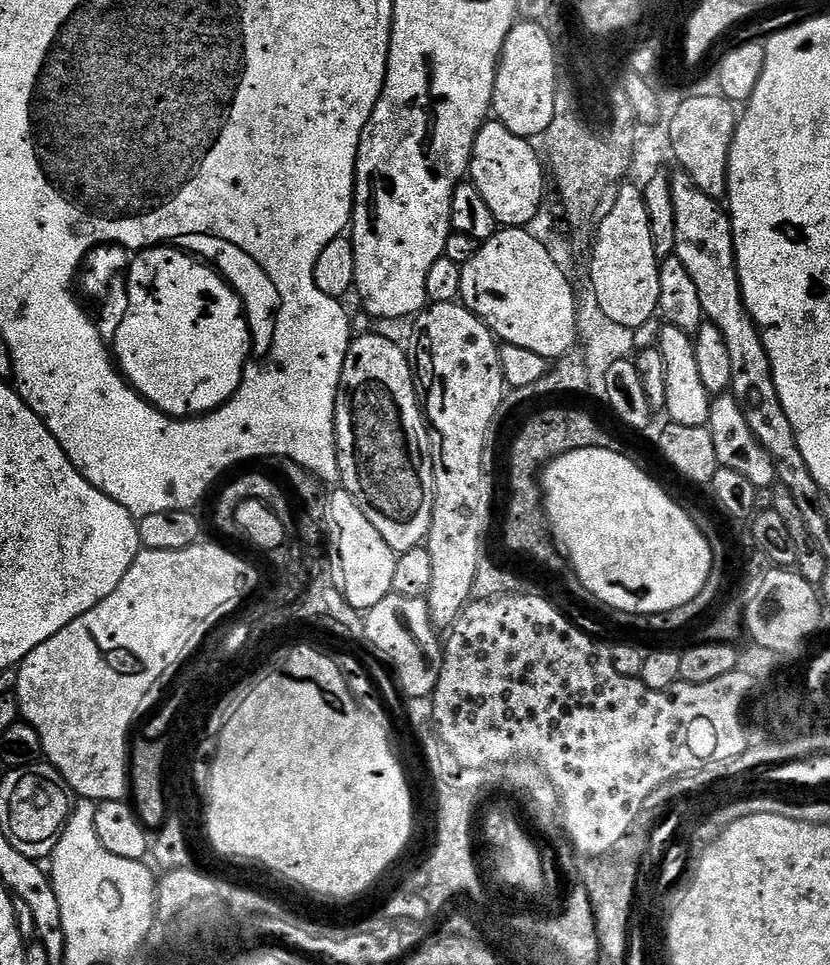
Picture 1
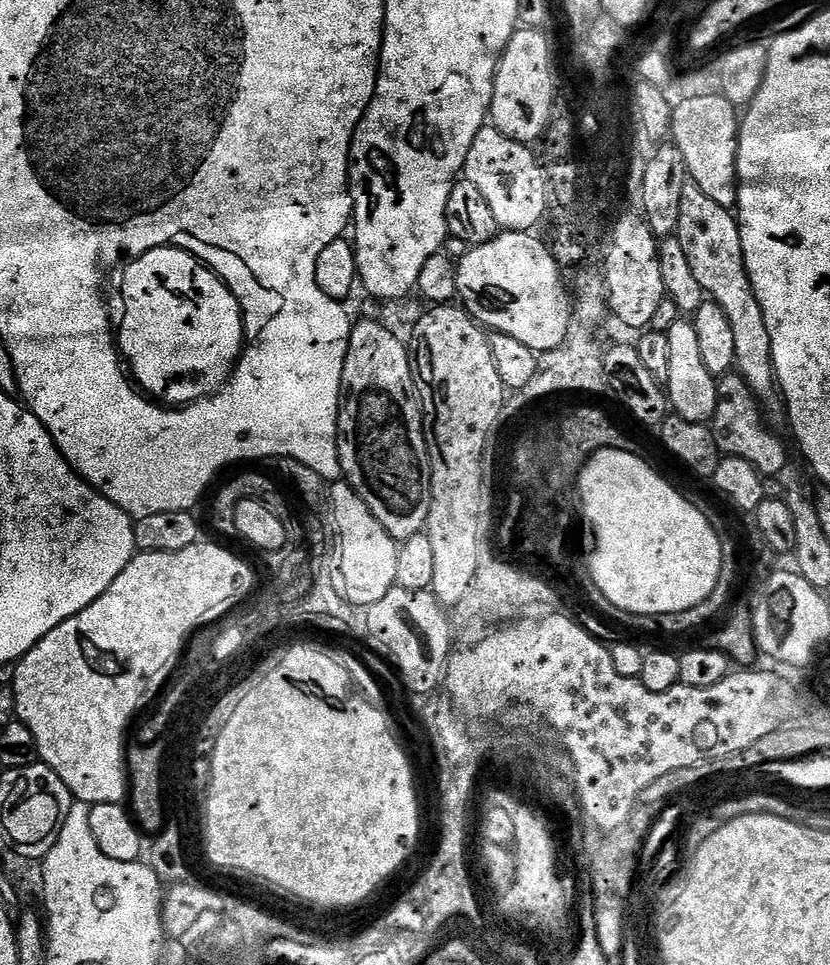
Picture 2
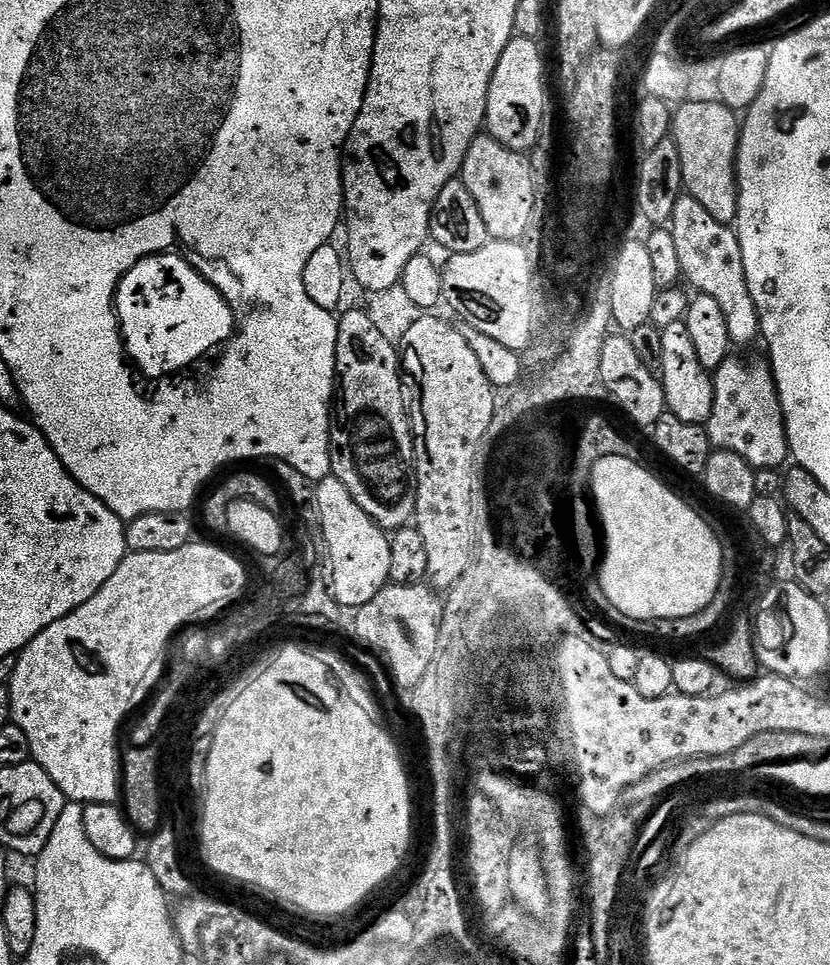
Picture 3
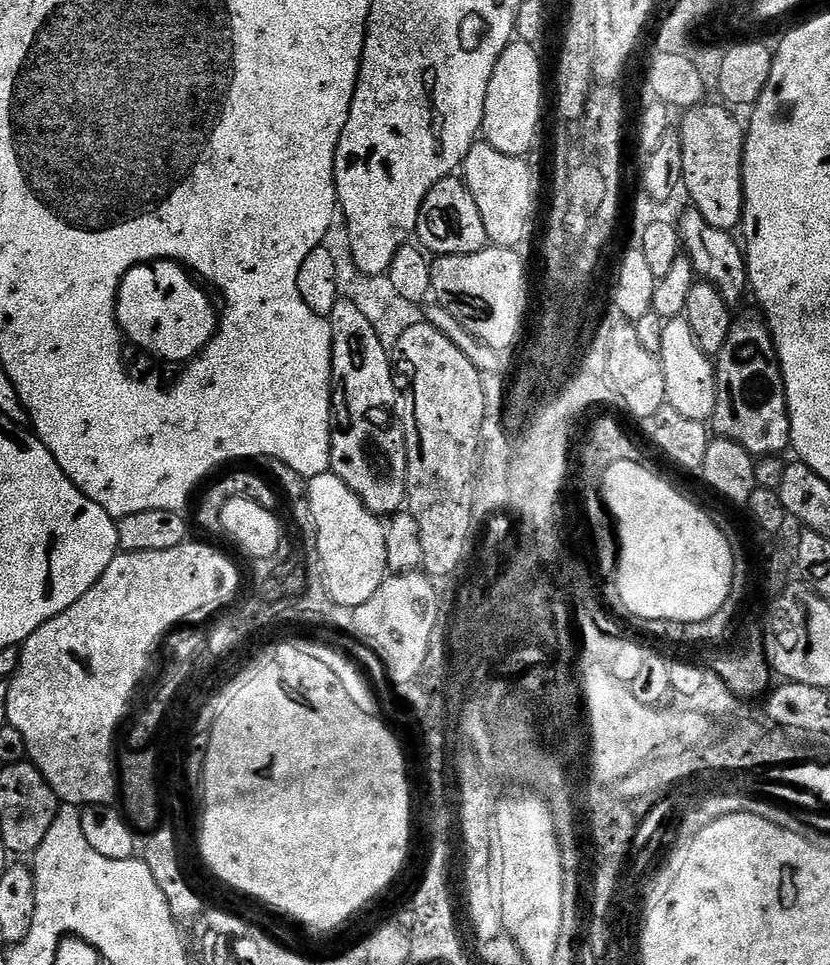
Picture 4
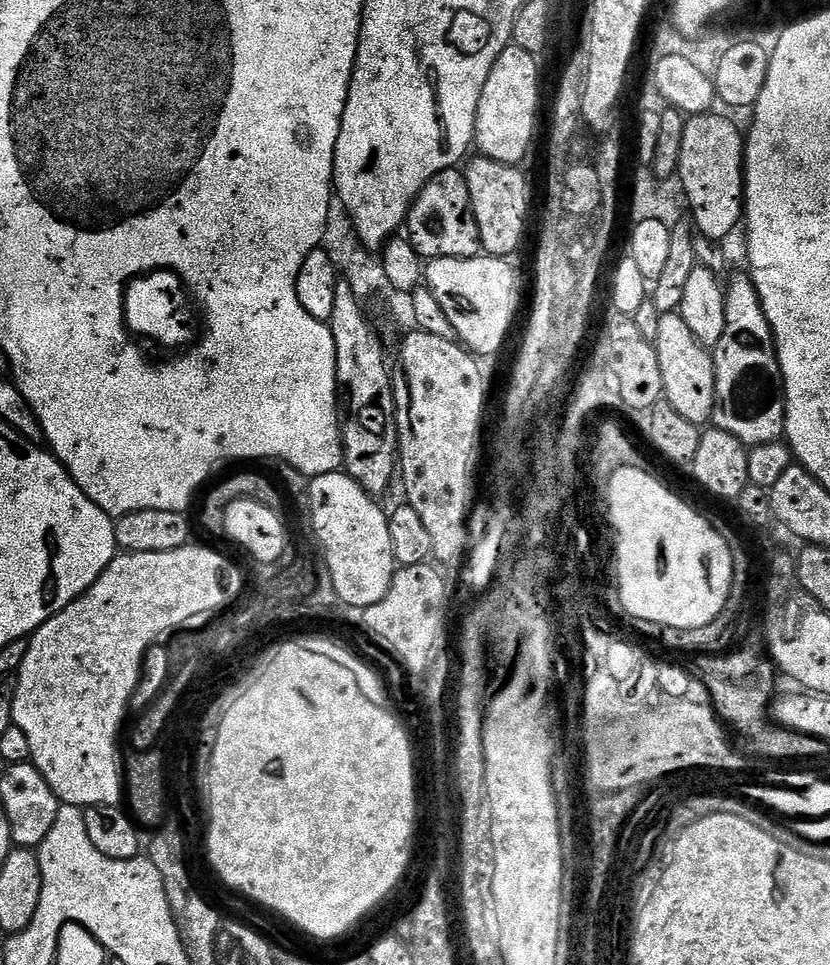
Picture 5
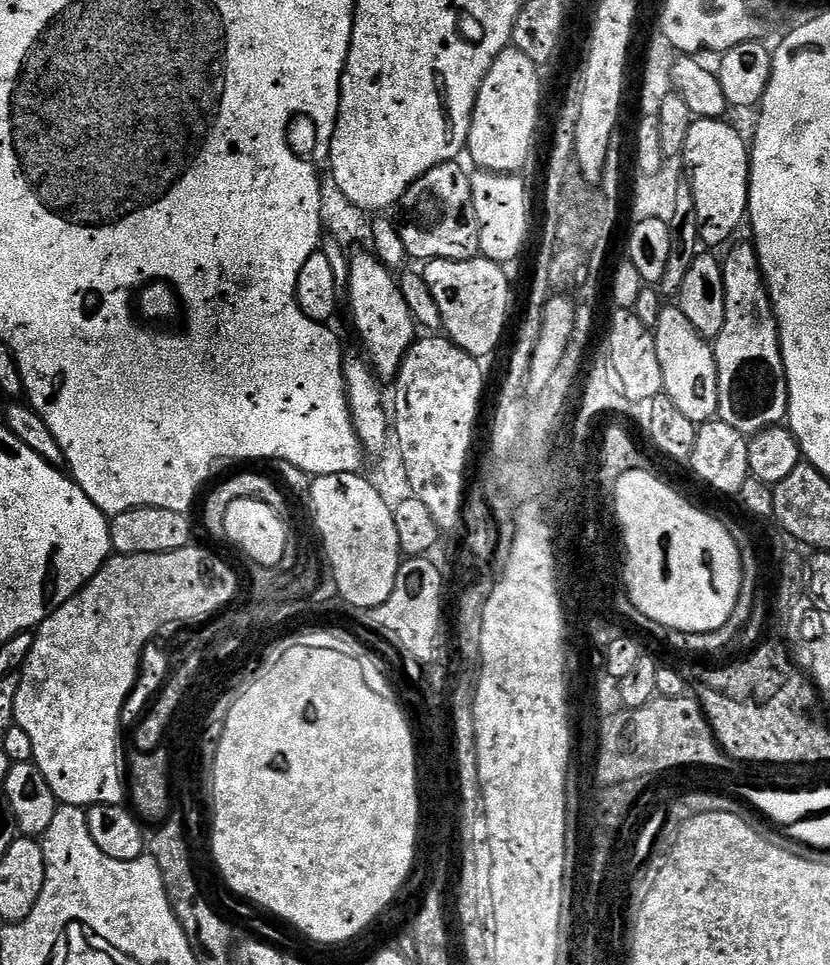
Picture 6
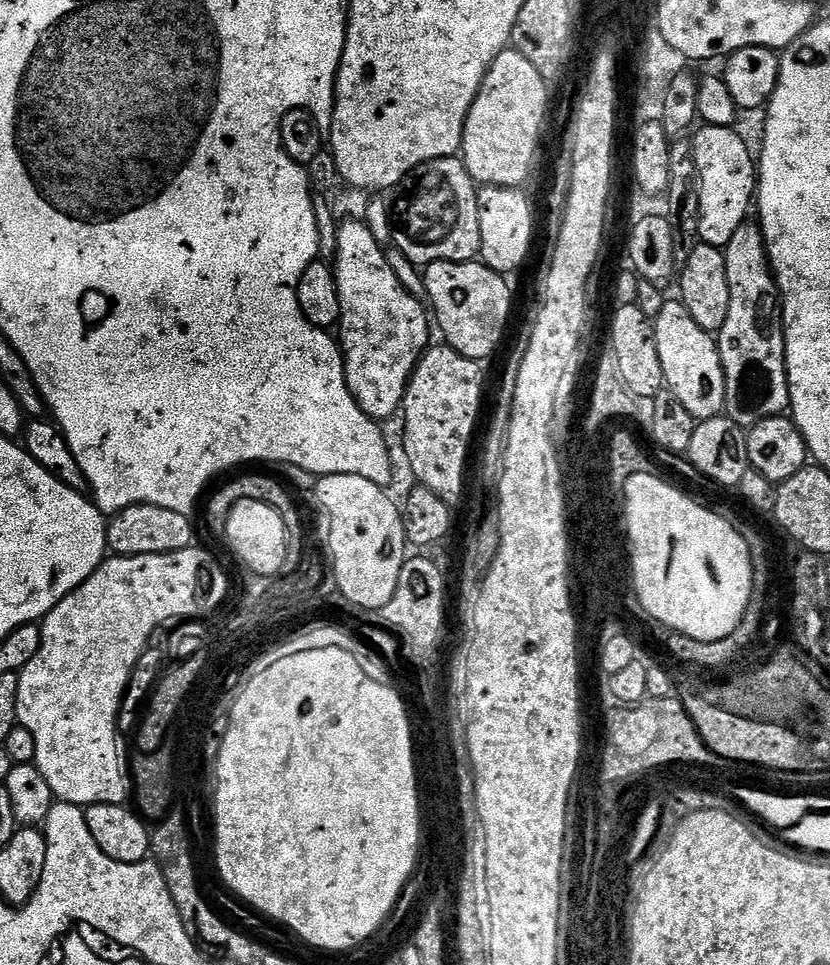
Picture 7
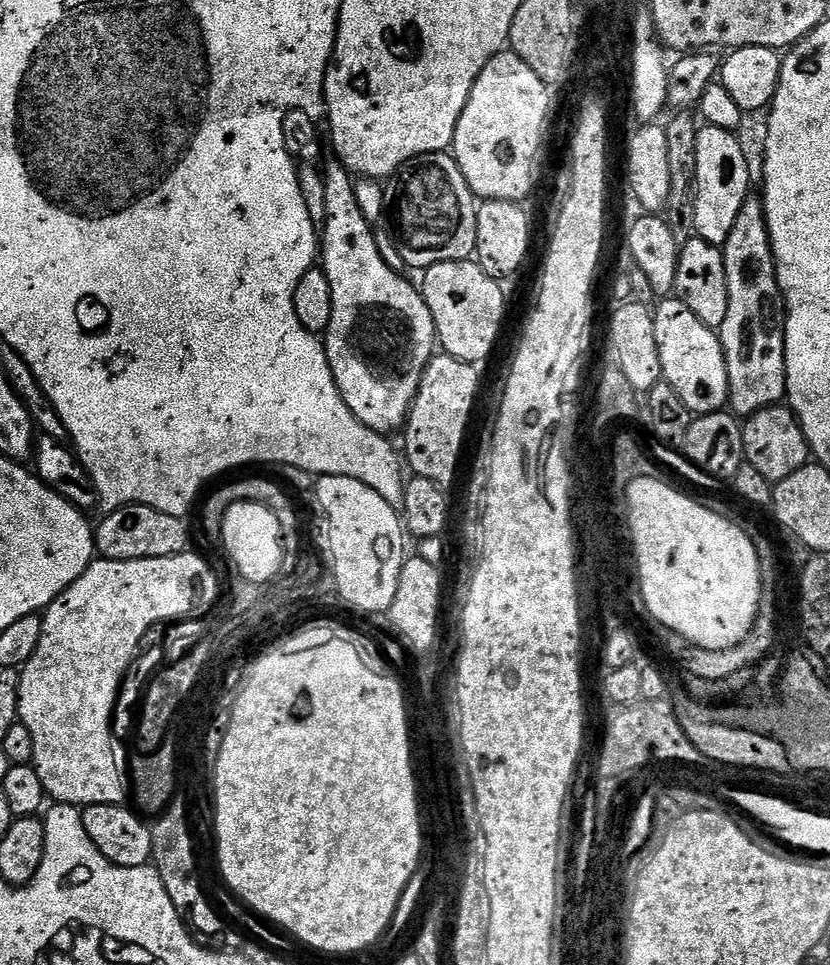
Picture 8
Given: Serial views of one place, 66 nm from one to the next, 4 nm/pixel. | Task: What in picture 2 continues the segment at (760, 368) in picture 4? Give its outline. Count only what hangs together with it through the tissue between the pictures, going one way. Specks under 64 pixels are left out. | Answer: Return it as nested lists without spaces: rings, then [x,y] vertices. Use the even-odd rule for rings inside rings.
[[[729,374],[719,381],[718,406],[710,421],[714,442],[718,442],[724,456],[737,456],[745,460],[761,476],[779,477],[782,473],[780,471],[788,464],[788,452],[784,449],[783,442],[774,433],[768,432],[764,420],[766,421],[766,416],[761,405],[739,375]]]

